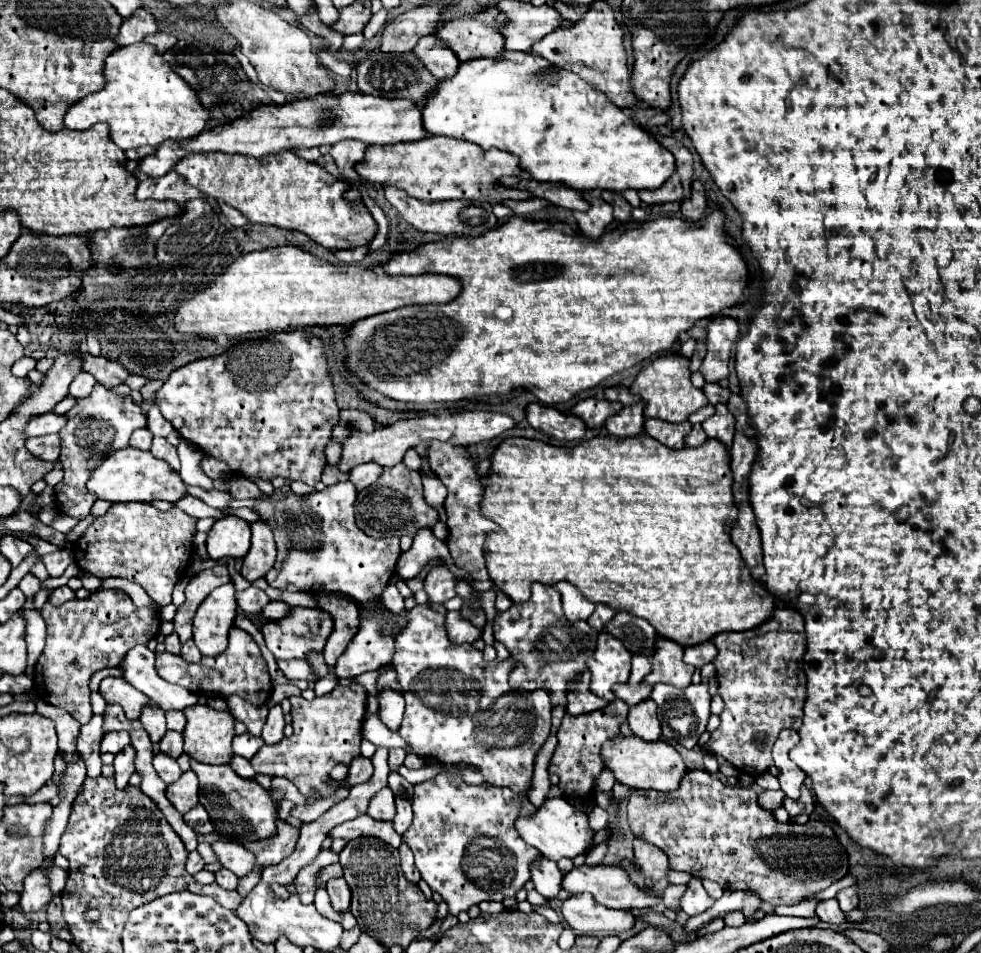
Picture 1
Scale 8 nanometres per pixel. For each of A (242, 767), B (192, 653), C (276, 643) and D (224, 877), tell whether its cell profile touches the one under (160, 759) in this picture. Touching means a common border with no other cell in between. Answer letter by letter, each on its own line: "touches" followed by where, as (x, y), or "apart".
A: apart
B: apart
C: apart
D: apart

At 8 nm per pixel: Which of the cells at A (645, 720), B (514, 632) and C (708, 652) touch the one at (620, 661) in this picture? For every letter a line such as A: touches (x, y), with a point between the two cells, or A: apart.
A: apart
B: touches (593, 652)
C: apart

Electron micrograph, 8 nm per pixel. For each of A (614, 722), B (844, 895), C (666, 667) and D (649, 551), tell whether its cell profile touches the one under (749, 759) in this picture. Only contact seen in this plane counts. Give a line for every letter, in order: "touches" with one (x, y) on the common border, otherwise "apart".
A: apart
B: apart
C: apart
D: touches (749, 628)

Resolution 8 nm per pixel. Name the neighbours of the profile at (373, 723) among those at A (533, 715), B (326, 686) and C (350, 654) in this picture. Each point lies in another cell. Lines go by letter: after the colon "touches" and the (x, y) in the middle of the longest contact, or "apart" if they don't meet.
A: touches (404, 740)
B: apart
C: apart

